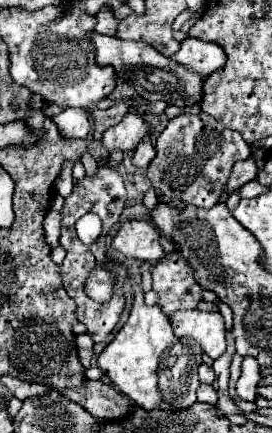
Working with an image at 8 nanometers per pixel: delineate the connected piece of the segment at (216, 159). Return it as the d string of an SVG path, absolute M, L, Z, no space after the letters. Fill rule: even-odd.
M207 113L179 115L171 119L169 125L159 133L155 149L157 157L147 169L147 179L151 181L159 201L177 207L181 199L183 203L203 209L213 207L221 197L233 163L251 155L251 147L245 143L245 139L241 139L241 135L237 135L237 131L223 127Z

